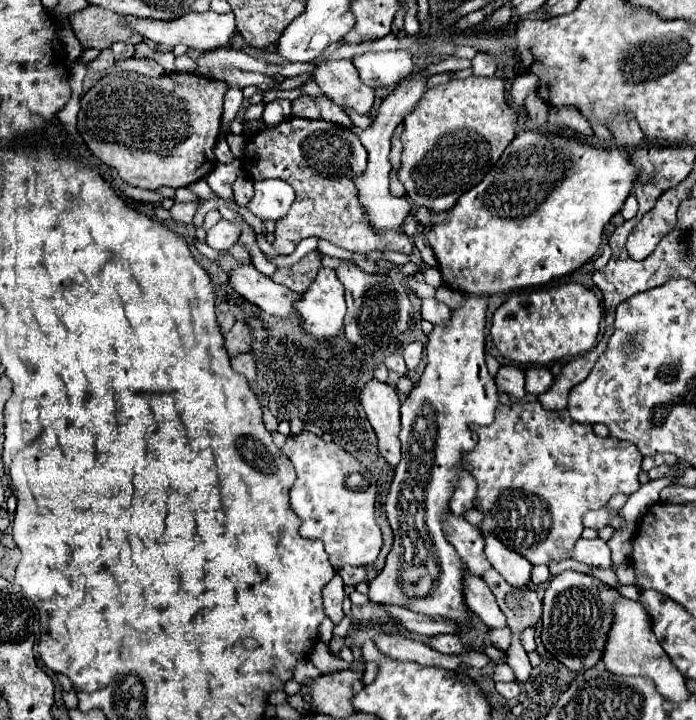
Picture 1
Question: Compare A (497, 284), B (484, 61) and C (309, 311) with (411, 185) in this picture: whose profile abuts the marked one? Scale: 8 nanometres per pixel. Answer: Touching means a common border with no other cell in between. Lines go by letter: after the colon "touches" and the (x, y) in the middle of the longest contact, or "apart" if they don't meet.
A: touches (487, 172)
B: touches (483, 76)
C: apart

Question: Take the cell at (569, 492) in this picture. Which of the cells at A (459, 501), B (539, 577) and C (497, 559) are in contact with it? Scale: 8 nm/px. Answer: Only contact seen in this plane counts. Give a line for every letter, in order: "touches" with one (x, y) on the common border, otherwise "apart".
A: touches (476, 485)
B: touches (540, 564)
C: touches (508, 547)

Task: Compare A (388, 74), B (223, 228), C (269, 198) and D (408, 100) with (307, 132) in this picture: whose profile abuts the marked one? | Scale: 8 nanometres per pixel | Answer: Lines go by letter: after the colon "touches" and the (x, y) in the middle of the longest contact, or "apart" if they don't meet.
A: apart
B: apart
C: touches (289, 185)
D: touches (357, 192)

